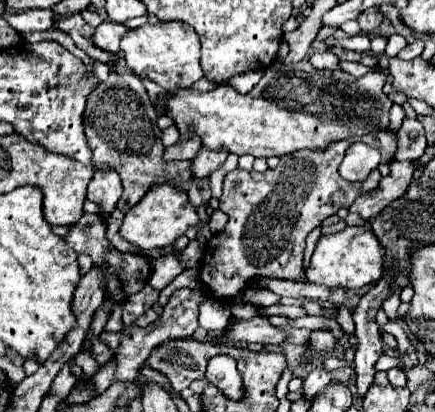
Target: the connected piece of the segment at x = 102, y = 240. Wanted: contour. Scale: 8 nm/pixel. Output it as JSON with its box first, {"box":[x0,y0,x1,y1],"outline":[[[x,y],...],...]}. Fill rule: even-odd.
{"box":[64,213,152,305],"outline":[[[84,213],[82,219],[78,219],[78,223],[74,223],[70,227],[70,231],[64,235],[64,241],[76,253],[90,255],[92,261],[94,261],[94,267],[104,267],[104,277],[106,277],[104,299],[110,301],[112,305],[124,303],[130,295],[134,295],[136,291],[142,291],[142,287],[146,287],[146,283],[150,279],[150,271],[152,271],[150,259],[144,253],[140,253],[140,251],[128,251],[128,253],[116,251],[110,245],[110,241],[106,239],[106,221],[100,215]]]}

